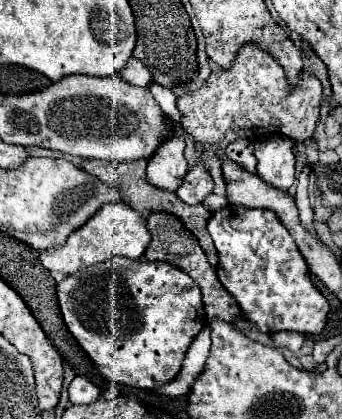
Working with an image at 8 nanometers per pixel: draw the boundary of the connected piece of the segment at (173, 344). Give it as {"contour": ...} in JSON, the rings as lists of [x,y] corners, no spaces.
{"contour":[[[114,257],[58,283],[64,323],[109,383],[153,390],[180,373],[192,339],[206,327],[200,287],[170,263]]]}

